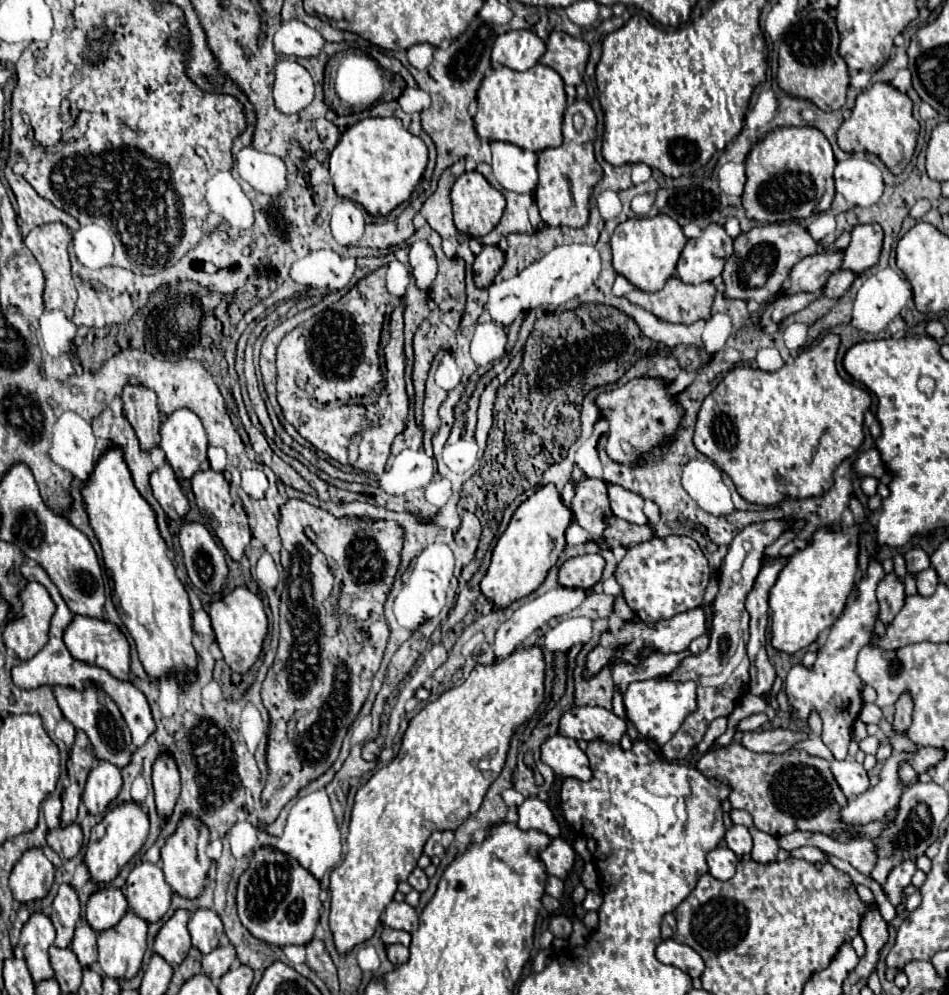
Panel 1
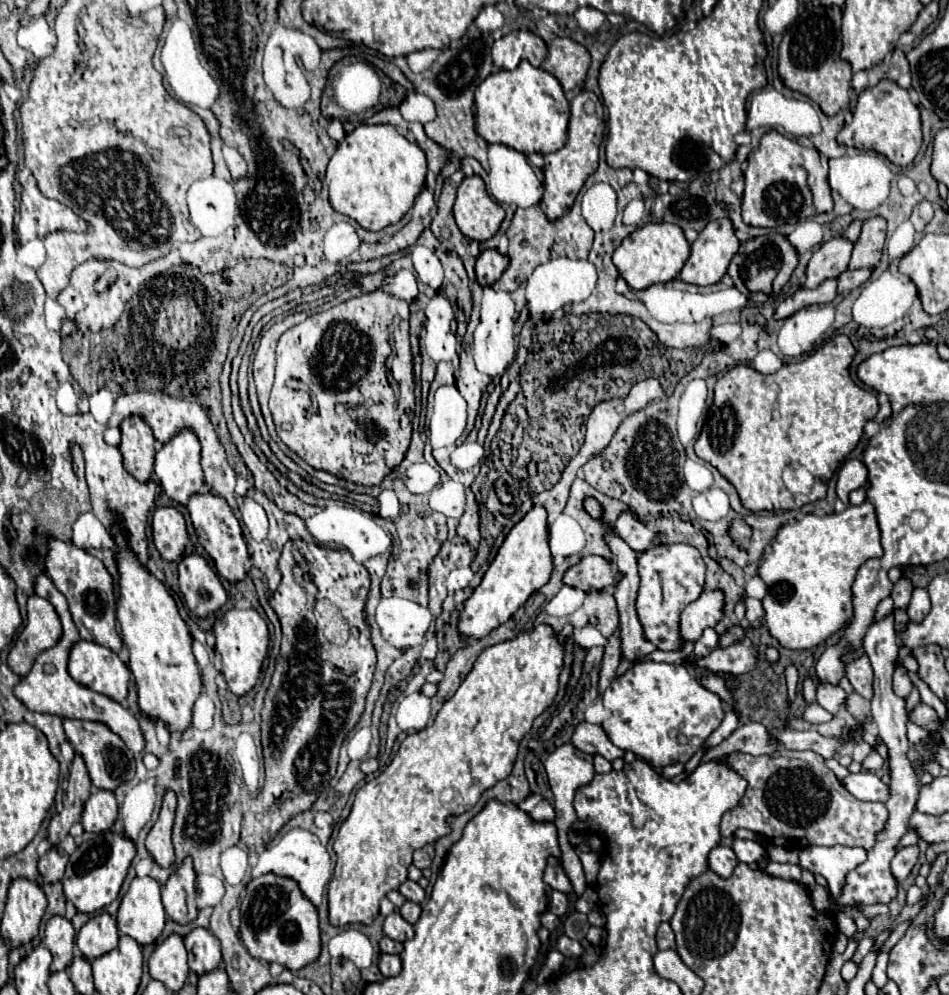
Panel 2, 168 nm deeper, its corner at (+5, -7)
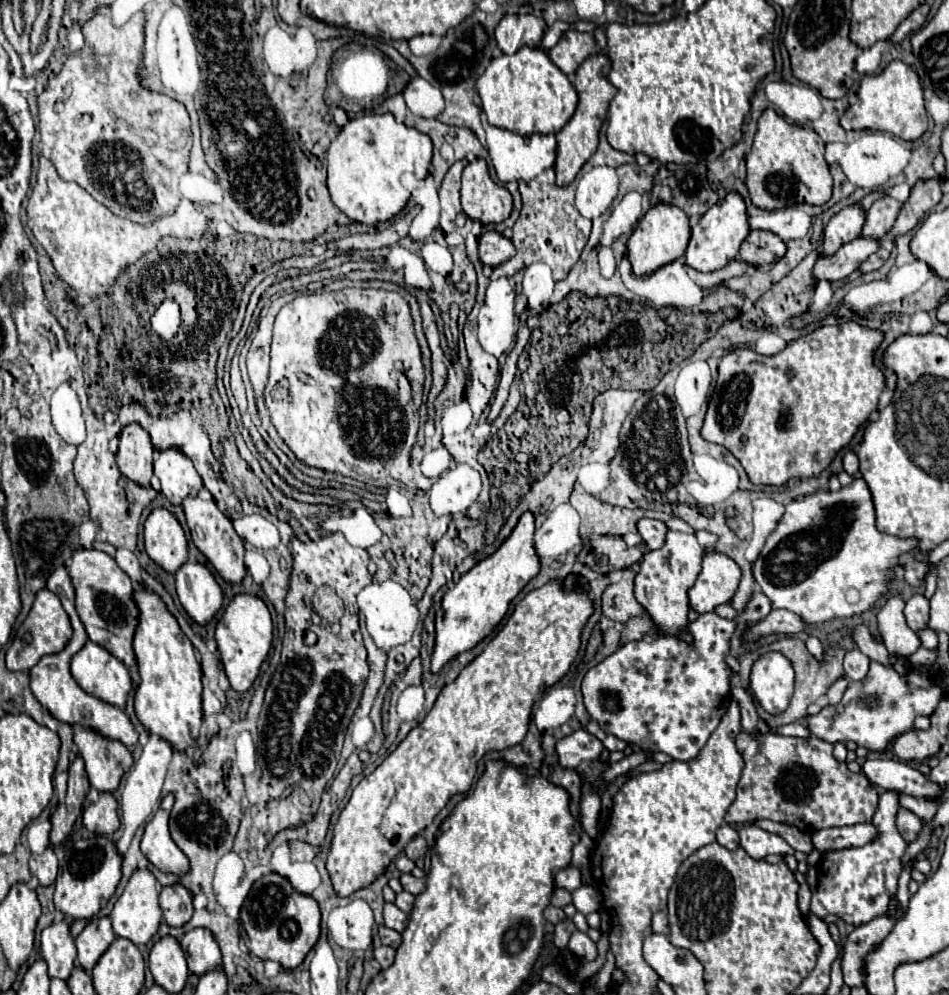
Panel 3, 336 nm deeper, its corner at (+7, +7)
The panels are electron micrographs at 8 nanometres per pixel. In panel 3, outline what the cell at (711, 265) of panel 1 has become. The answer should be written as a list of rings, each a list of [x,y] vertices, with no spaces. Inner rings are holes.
[[[728,193],[724,201],[712,205],[700,219],[700,223],[692,229],[692,237],[686,249],[686,265],[708,273],[722,269],[730,261],[736,259],[738,249],[742,241],[748,237],[750,225],[748,225],[748,215],[746,215],[746,203],[738,193]]]

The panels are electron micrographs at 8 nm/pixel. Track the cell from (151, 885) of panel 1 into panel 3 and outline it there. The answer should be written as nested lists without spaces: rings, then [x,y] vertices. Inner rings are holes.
[[[146,869],[146,871],[136,871],[124,893],[118,897],[118,901],[114,903],[114,909],[110,913],[110,921],[112,921],[112,929],[118,937],[124,937],[128,941],[132,941],[134,945],[146,945],[158,931],[160,923],[162,923],[162,909],[158,905],[158,893],[160,887],[156,889],[156,879],[154,875]]]

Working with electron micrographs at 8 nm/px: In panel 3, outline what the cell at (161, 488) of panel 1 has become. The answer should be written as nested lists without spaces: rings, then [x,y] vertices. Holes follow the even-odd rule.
[[[154,509],[144,523],[144,549],[166,573],[176,573],[188,561],[188,541],[178,519],[166,509]]]

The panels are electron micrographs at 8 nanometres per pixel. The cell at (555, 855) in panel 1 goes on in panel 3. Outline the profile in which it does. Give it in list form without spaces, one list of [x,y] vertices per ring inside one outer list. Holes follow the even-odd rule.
[[[566,867],[566,869],[556,873],[554,883],[556,883],[556,887],[566,889],[566,891],[572,893],[572,891],[576,891],[582,885],[582,875],[580,875],[580,871],[576,867]]]

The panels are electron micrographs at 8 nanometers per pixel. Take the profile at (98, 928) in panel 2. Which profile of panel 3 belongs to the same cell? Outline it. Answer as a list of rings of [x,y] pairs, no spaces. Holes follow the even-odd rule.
[[[108,917],[92,919],[84,931],[76,937],[76,949],[78,949],[78,965],[90,973],[92,967],[98,963],[102,953],[110,947],[114,941],[114,931]]]

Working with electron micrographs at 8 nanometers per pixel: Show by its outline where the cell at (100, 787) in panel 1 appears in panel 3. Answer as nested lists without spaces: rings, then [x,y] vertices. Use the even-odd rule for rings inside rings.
[[[100,793],[98,801],[84,809],[84,827],[96,835],[112,835],[120,827],[118,803],[112,793]]]

